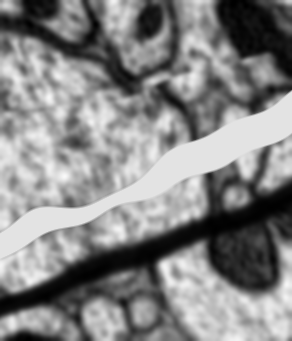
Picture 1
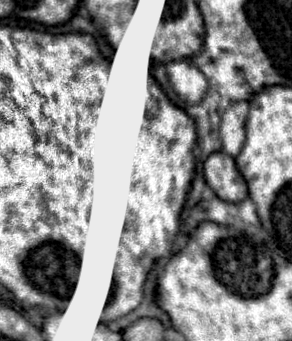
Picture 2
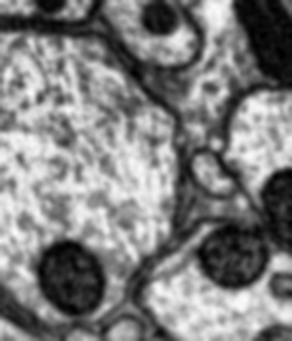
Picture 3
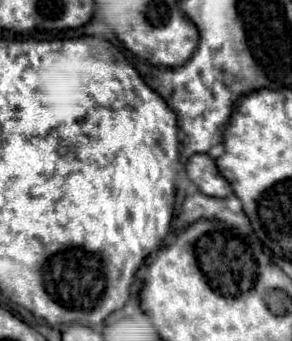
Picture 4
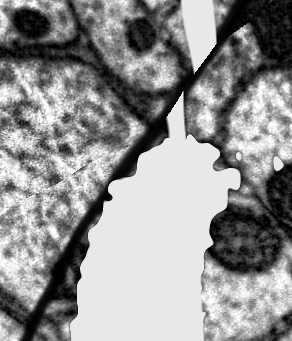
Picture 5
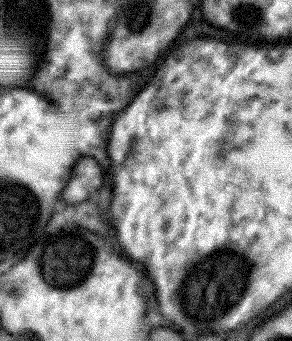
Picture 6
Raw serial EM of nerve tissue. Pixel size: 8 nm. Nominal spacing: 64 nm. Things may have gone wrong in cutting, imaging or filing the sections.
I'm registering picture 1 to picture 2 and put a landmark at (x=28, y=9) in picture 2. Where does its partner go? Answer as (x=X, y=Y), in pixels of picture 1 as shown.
(x=40, y=16)

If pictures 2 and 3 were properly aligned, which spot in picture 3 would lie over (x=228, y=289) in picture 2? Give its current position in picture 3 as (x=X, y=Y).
(x=216, y=278)

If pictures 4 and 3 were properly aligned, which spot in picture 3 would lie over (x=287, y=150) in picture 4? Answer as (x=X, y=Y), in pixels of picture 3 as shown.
(x=284, y=145)

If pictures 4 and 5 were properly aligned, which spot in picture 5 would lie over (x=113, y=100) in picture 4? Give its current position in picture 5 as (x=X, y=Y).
(x=95, y=131)

